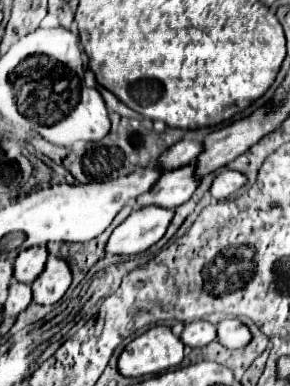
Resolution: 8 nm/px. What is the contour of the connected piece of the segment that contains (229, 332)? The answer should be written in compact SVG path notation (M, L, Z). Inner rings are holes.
M224 319L218 323L218 341L228 349L238 349L250 341L248 327L238 319Z

